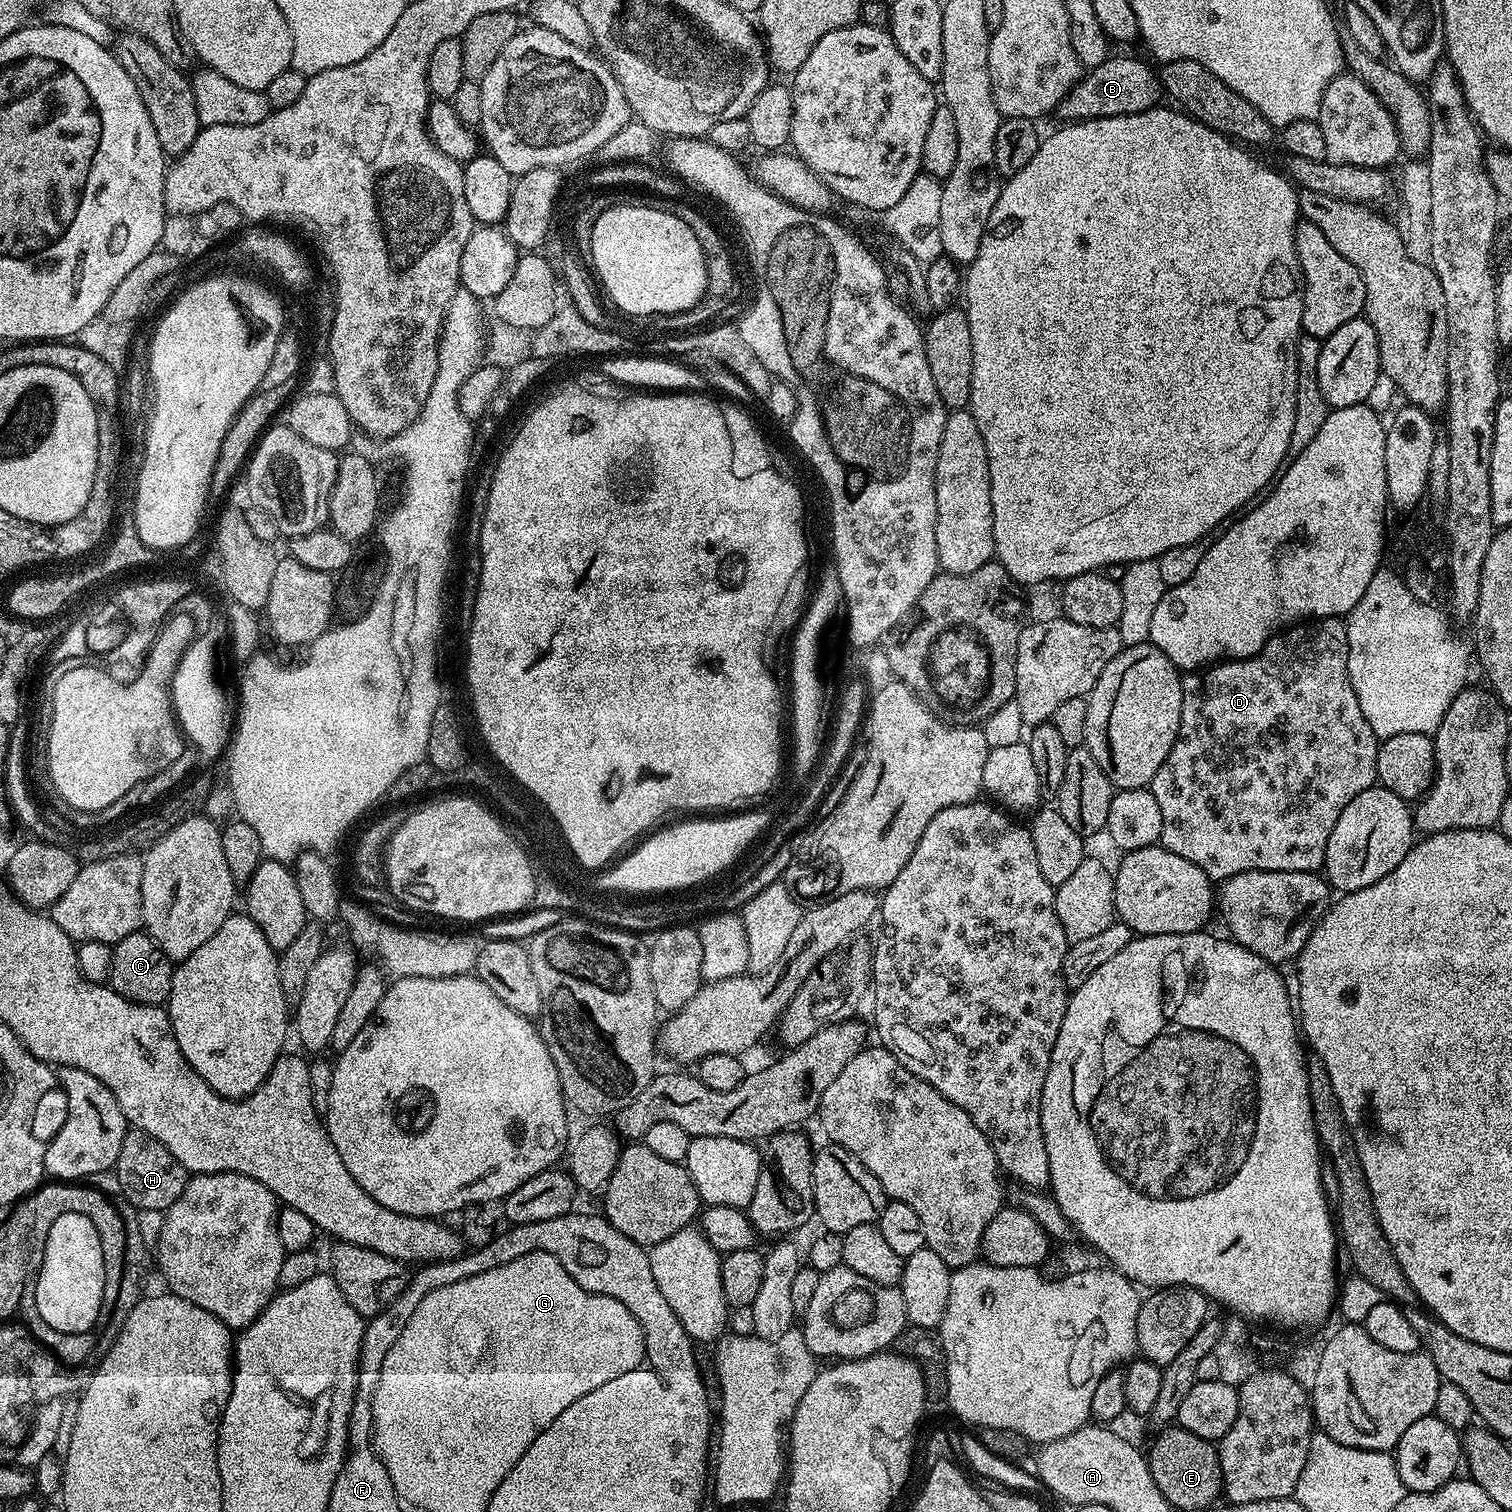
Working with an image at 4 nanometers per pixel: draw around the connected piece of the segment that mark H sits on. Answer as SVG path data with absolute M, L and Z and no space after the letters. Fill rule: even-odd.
M130 1130L122 1138L122 1150L118 1150L114 1175L125 1198L133 1204L129 1204L133 1209L159 1213L163 1213L180 1197L190 1179L178 1158L174 1158L162 1142L139 1130Z

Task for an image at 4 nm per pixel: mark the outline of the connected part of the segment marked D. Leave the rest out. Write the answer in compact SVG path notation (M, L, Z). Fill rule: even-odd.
M1325 616L1323 618L1313 619L1311 622L1301 622L1295 626L1289 627L1287 630L1281 630L1275 636L1271 636L1264 645L1264 649L1256 656L1250 656L1247 660L1229 660L1227 662L1217 663L1215 666L1209 667L1207 670L1192 670L1183 677L1182 680L1182 718L1180 719L1180 729L1176 735L1174 746L1170 750L1170 754L1166 754L1166 762L1162 762L1162 766L1158 770L1158 774L1154 774L1150 785L1154 798L1158 798L1158 807L1162 810L1162 822L1164 829L1159 838L1159 843L1163 847L1169 848L1174 854L1178 854L1182 858L1186 858L1190 862L1197 864L1200 869L1207 874L1213 881L1223 882L1230 876L1237 876L1239 872L1316 872L1324 863L1324 855L1326 854L1326 846L1330 834L1334 830L1334 826L1338 822L1338 818L1342 814L1342 810L1354 799L1358 794L1362 794L1367 788L1373 787L1377 783L1376 778L1376 749L1378 747L1378 738L1374 734L1374 730L1370 726L1370 722L1366 722L1366 714L1362 714L1362 706L1358 706L1358 694L1354 694L1354 686L1350 682L1350 674L1348 673L1348 626L1343 619L1334 616Z

